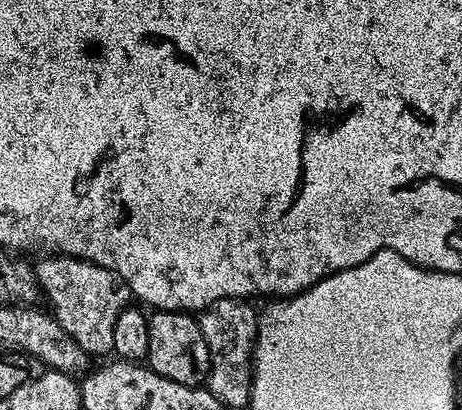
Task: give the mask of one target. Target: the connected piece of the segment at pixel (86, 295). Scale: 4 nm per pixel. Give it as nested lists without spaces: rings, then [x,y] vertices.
[[[52,254],[49,260],[35,265],[36,281],[40,284],[43,299],[48,299],[47,307],[52,317],[82,346],[89,357],[109,355],[112,352],[114,322],[118,314],[133,303],[134,297],[124,279],[106,270],[91,260],[80,260],[77,256]]]

